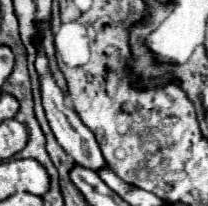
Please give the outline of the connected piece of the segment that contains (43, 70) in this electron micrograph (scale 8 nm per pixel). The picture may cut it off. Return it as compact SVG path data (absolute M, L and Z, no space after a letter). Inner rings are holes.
M44 52L38 54L38 60L36 60L36 70L40 74L40 80L42 80L42 102L44 102L44 110L46 110L46 116L48 116L48 122L50 122L50 128L58 140L58 144L72 156L72 160L78 164L78 166L84 166L92 172L98 172L100 168L106 168L106 160L102 156L102 150L100 150L100 144L96 142L94 134L90 128L86 128L80 120L80 116L74 112L74 108L66 102L66 98L62 96L60 88L56 86L50 70L48 70L48 58L44 56Z

